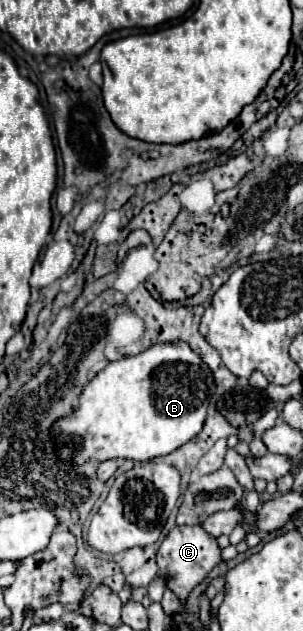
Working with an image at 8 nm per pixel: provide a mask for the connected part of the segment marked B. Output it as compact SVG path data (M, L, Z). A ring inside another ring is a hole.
M185 342L153 344L145 352L139 352L135 356L125 356L117 362L109 362L85 386L77 410L73 410L73 414L65 418L59 418L57 426L53 426L53 440L57 442L57 458L65 462L83 464L87 460L101 462L109 458L147 462L157 456L165 456L201 432L205 424L207 404L213 392L215 392L215 380L209 366L205 366L205 362Z

